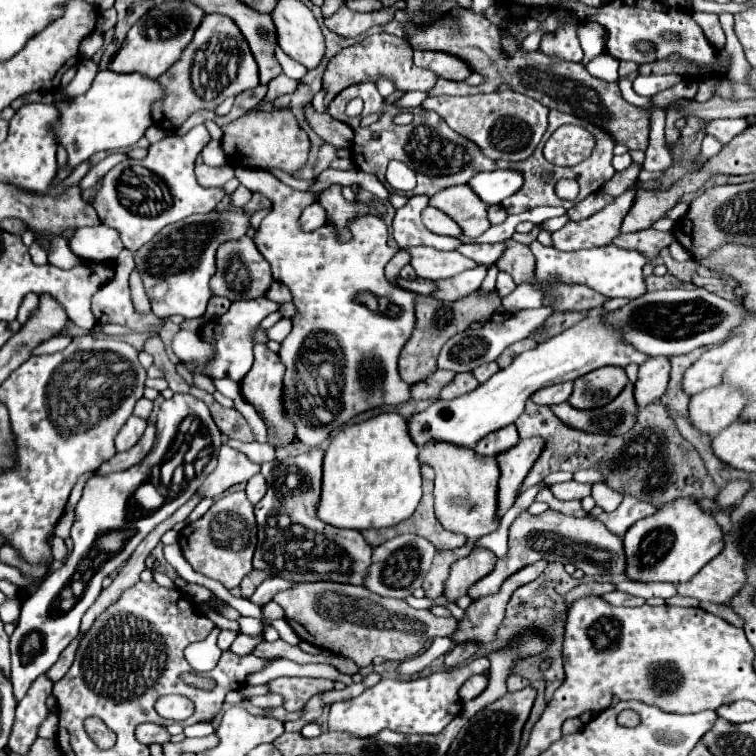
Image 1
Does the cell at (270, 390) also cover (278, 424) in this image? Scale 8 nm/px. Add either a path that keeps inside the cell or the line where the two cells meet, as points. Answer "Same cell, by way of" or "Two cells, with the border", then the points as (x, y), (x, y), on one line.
Same cell, by way of (271, 407)

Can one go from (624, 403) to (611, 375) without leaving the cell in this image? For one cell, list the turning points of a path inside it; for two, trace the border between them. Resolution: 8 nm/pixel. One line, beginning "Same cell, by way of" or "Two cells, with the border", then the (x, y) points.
Two cells, with the border (567, 401), (577, 410), (599, 409), (617, 398), (623, 391), (623, 388), (630, 383)

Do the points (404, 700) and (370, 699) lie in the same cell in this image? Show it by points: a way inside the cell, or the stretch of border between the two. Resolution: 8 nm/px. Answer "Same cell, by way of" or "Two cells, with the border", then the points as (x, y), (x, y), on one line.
Same cell, by way of (389, 707)

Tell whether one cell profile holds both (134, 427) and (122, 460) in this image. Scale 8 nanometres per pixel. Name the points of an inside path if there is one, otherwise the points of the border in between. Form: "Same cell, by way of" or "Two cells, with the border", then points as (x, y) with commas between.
Two cells, with the border (116, 452), (124, 452), (133, 448), (133, 446), (135, 446), (135, 444), (139, 442), (141, 436), (143, 436), (143, 434), (145, 433), (148, 424)

